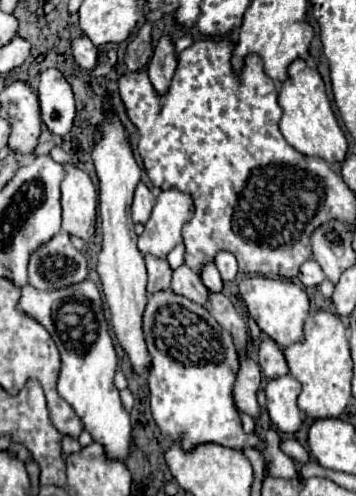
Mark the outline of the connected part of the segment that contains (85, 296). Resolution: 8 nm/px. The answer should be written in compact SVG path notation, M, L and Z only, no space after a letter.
M85 280L67 290L45 292L33 286L25 286L21 290L19 308L39 320L55 340L61 354L61 372L57 380L57 392L65 398L85 430L91 434L93 442L103 446L103 452L111 460L125 462L131 454L131 416L123 408L119 390L113 384L113 376L117 370L117 354L113 348L113 340L107 330L107 322L103 316L103 302L99 288Z

